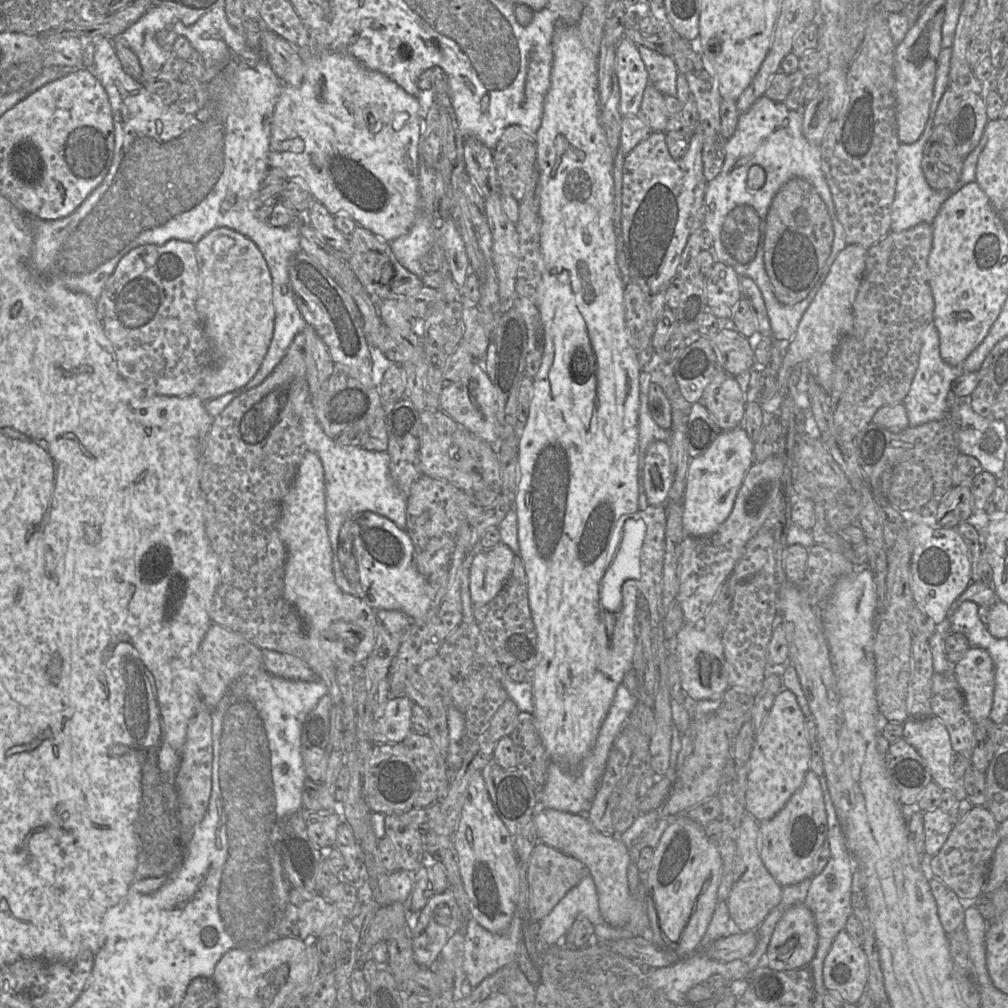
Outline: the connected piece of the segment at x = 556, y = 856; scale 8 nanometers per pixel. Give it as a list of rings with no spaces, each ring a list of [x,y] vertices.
[[[545,843],[537,844],[531,853],[527,878],[529,883],[528,908],[536,921],[546,917],[559,901],[588,873],[587,866],[579,859]]]

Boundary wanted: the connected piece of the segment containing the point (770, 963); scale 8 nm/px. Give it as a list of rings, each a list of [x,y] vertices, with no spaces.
[[[803,903],[795,905],[777,923],[764,965],[777,971],[806,967],[815,955],[817,944],[818,934],[811,910]]]

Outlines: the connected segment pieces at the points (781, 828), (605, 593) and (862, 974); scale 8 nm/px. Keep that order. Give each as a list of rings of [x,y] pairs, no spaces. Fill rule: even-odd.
[[[809,771],[802,786],[786,806],[774,818],[761,823],[760,857],[766,869],[782,887],[813,876],[818,853],[827,841],[827,813],[820,779]]]
[[[629,519],[625,522],[619,549],[601,582],[601,601],[605,609],[618,610],[624,582],[641,577],[641,551],[646,529],[643,520]]]
[[[845,930],[832,942],[823,962],[823,983],[841,999],[857,1004],[867,990],[868,960],[862,946]]]

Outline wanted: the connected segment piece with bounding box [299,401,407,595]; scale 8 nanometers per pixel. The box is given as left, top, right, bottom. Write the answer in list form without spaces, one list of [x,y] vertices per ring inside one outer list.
[[[311,401],[304,403],[299,416],[304,440],[308,450],[315,452],[323,466],[325,480],[326,518],[329,538],[334,553],[333,571],[338,587],[351,595],[353,588],[346,577],[338,556],[341,532],[346,522],[351,522],[356,514],[371,511],[393,521],[399,528],[406,527],[407,496],[393,481],[390,471],[390,455],[387,451],[367,451],[363,447],[342,446],[330,438],[318,422]]]

